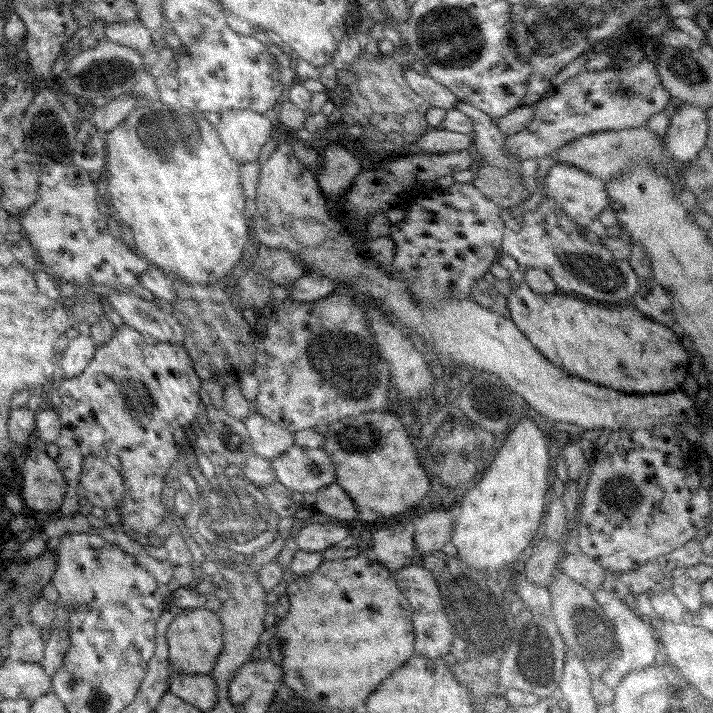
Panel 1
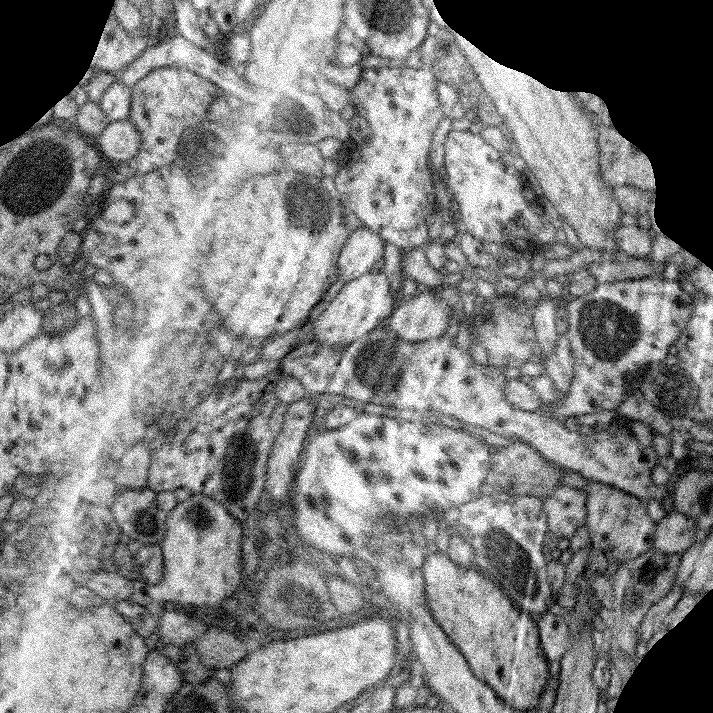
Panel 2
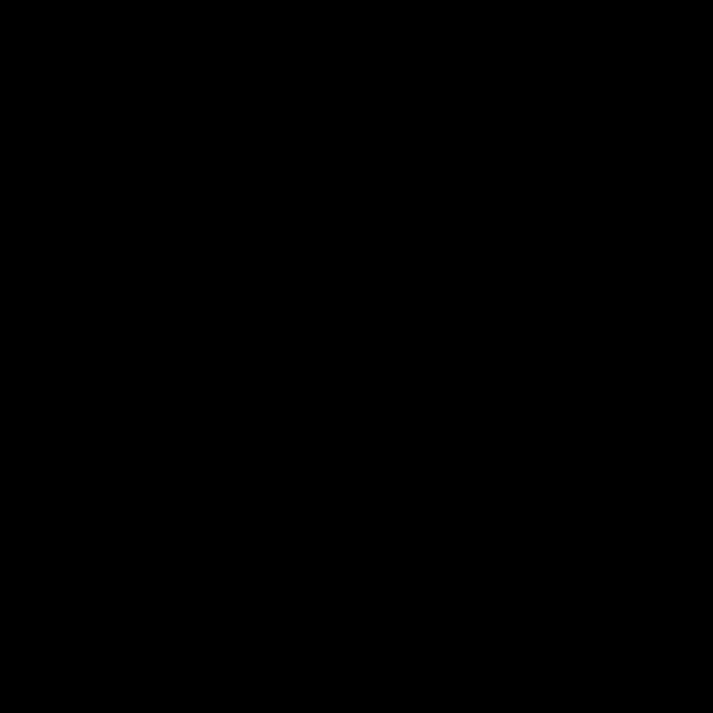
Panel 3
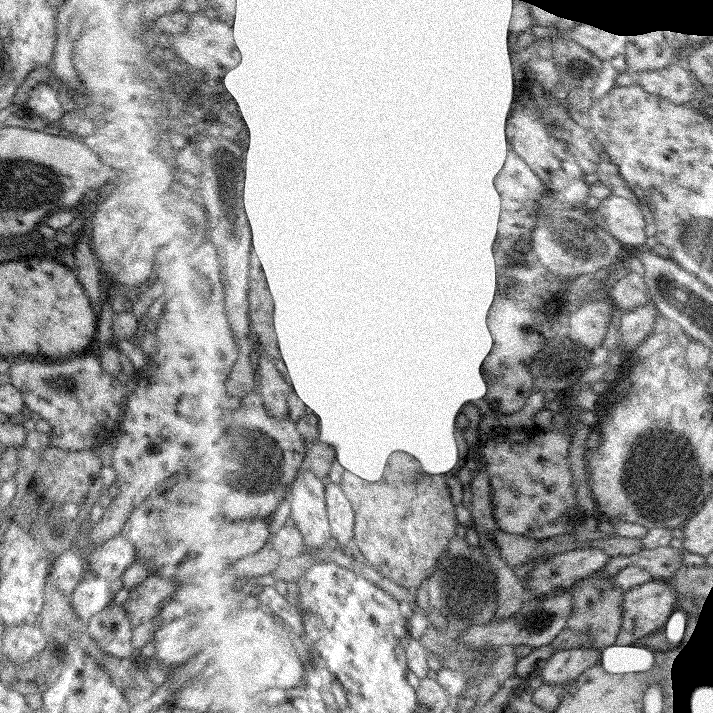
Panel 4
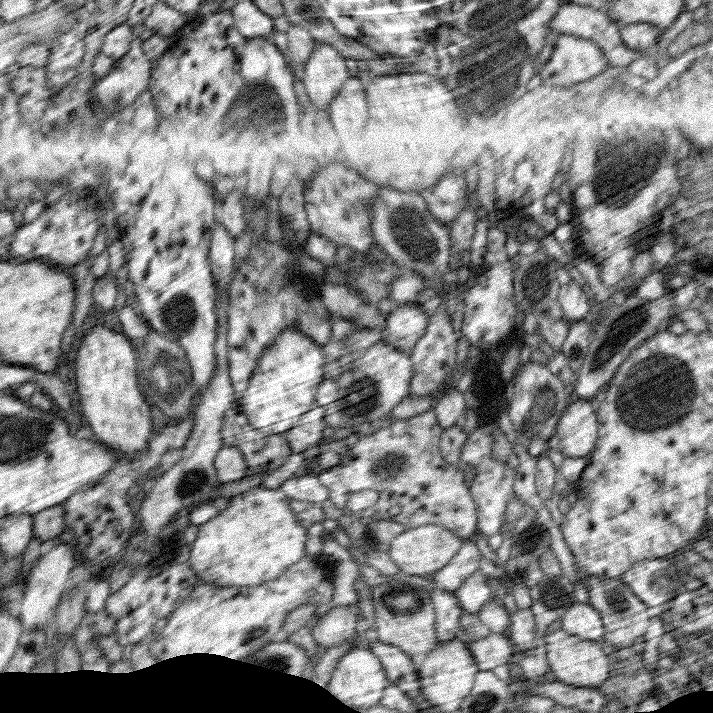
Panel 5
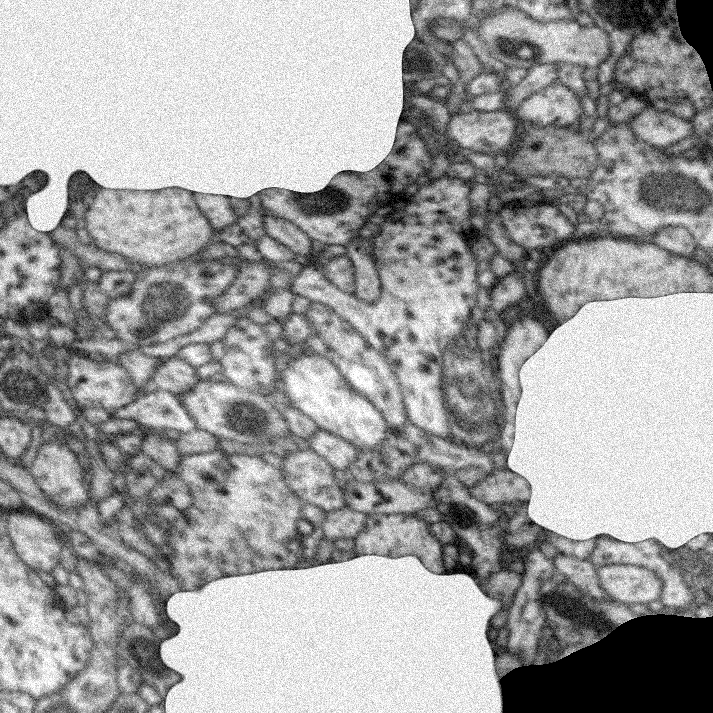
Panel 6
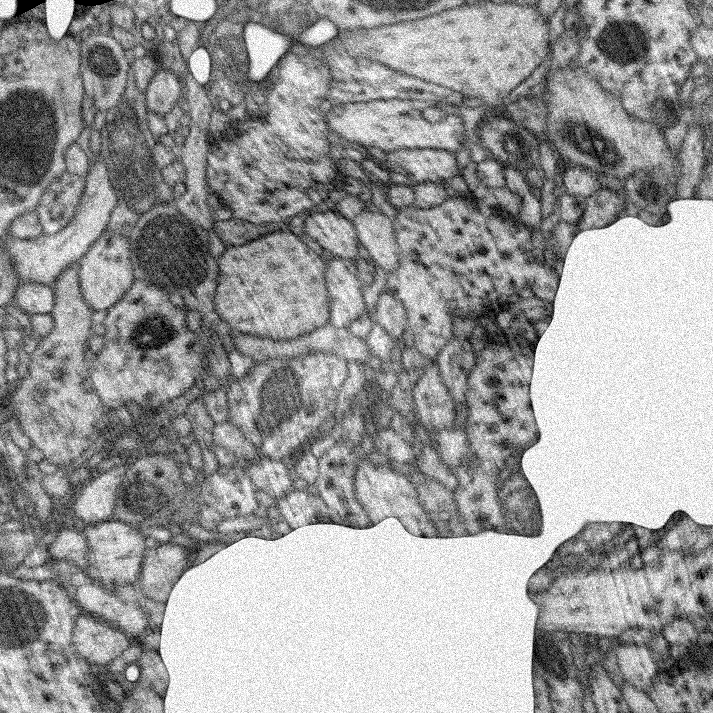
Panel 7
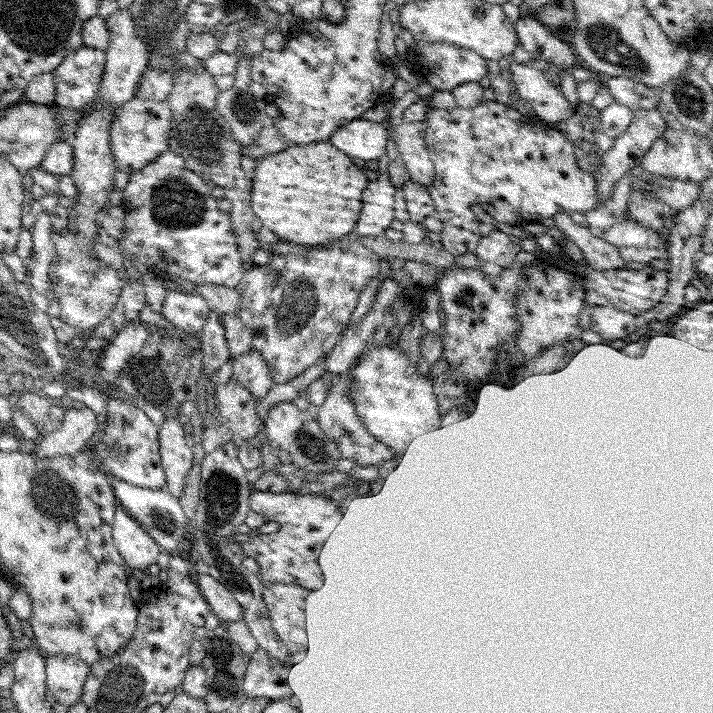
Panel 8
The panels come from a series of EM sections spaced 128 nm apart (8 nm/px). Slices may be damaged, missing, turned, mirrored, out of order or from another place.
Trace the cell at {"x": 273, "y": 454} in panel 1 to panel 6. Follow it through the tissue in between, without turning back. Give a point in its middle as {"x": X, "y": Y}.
{"x": 175, "y": 377}

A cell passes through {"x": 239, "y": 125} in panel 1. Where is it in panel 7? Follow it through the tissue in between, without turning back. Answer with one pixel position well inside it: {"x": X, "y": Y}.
{"x": 346, "y": 293}

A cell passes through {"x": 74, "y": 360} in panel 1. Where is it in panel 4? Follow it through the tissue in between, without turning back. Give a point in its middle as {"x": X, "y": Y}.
{"x": 589, "y": 321}

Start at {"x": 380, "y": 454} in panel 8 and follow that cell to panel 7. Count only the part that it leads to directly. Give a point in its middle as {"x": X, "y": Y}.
{"x": 336, "y": 487}

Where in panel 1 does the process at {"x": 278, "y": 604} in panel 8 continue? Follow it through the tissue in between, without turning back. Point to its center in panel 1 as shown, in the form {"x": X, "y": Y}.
{"x": 195, "y": 636}

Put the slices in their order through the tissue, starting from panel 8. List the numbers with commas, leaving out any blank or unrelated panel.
8, 7, 6, 5, 4, 2, 1

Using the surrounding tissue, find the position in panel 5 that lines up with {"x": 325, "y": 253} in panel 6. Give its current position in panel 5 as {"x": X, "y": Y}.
{"x": 242, "y": 186}

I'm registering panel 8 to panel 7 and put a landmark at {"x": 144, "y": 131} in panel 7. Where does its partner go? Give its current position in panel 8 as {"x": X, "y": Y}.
{"x": 182, "y": 18}

